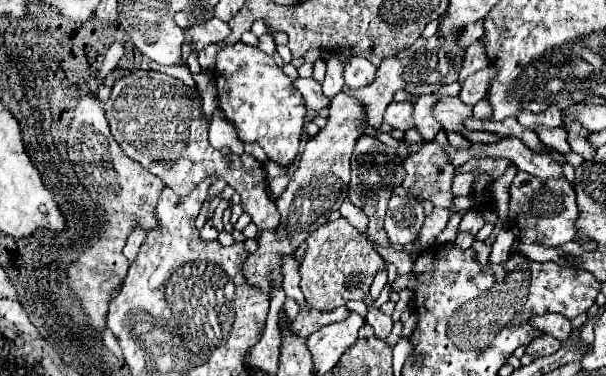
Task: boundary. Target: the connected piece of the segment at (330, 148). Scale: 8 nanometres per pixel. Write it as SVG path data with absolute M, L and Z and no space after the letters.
M337 94L331 98L329 106L329 122L327 126L313 138L307 140L305 150L299 158L299 166L293 172L287 190L275 200L277 210L281 214L281 222L273 230L259 230L257 236L257 252L249 254L243 262L243 276L253 288L259 288L271 294L273 286L283 284L283 256L291 256L299 244L303 244L311 232L315 232L321 224L327 222L329 214L339 210L343 200L347 198L349 184L349 158L353 154L353 144L357 136L361 136L359 120L365 120L365 110L353 98L345 94Z

